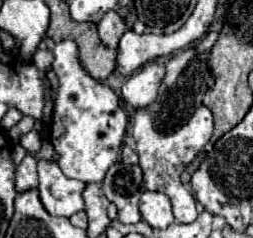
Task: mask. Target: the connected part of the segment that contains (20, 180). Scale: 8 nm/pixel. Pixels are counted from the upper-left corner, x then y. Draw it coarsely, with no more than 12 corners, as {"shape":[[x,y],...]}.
{"shape":[[27,154],[17,168],[17,192],[37,186],[37,158]]}

